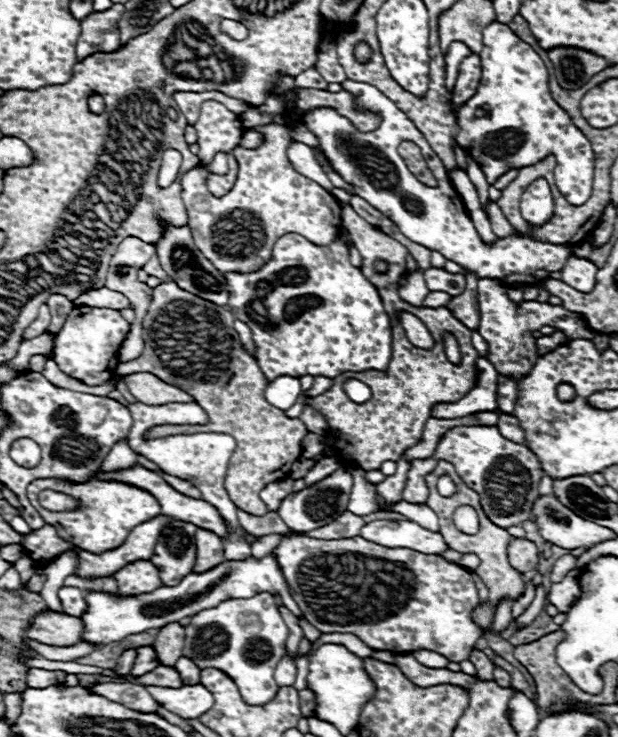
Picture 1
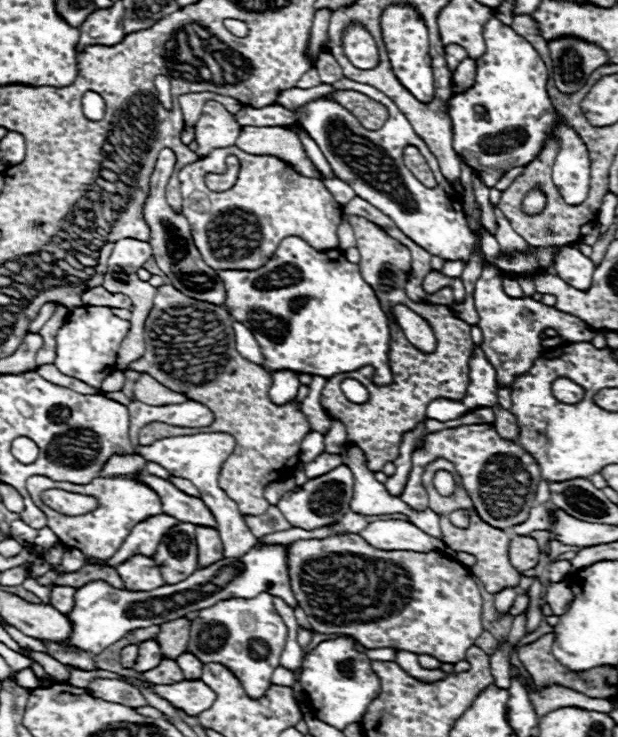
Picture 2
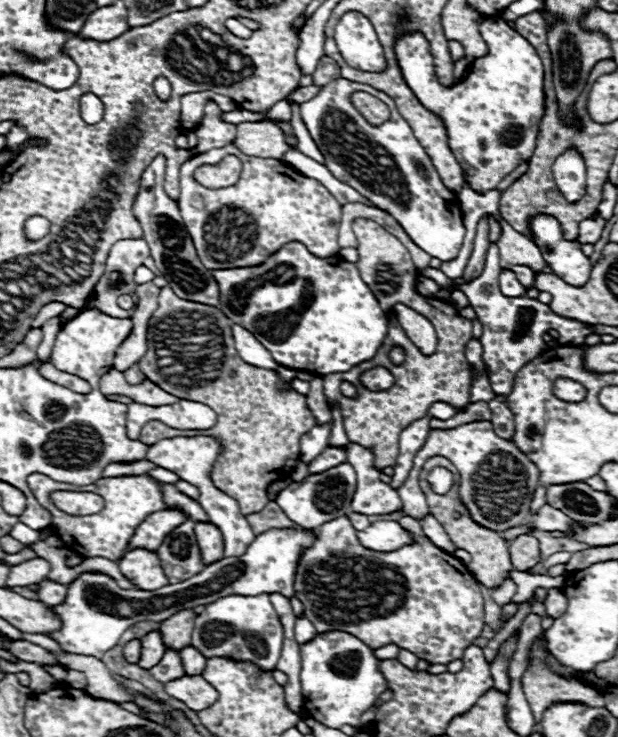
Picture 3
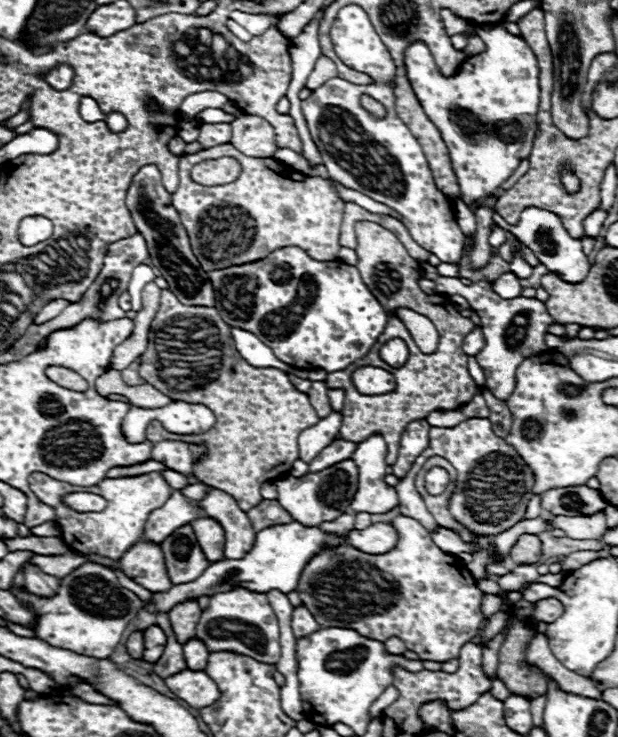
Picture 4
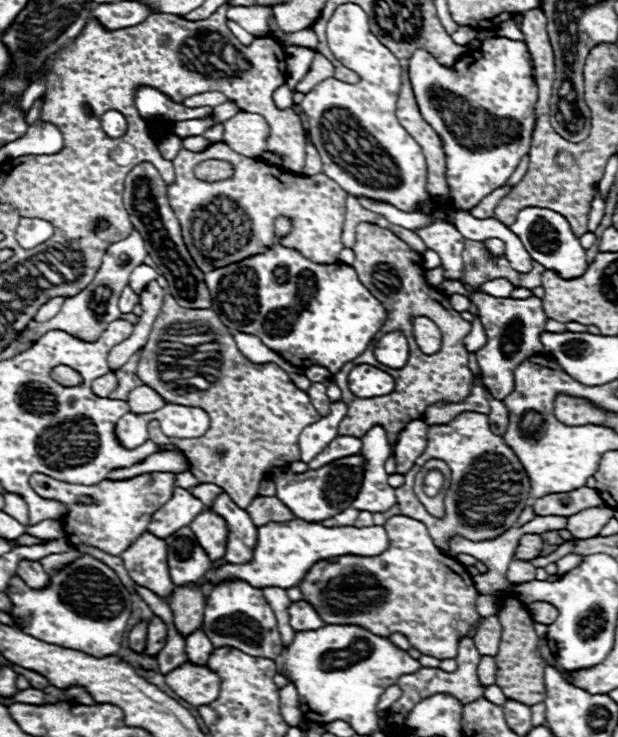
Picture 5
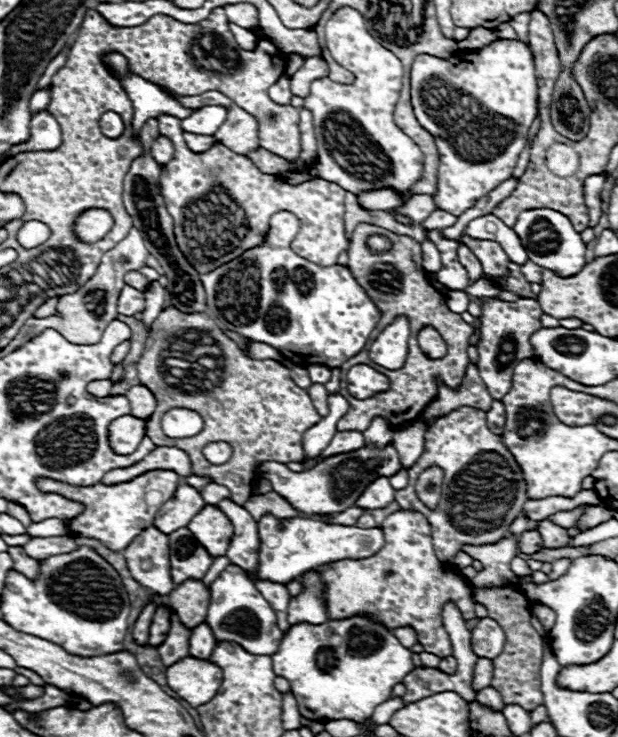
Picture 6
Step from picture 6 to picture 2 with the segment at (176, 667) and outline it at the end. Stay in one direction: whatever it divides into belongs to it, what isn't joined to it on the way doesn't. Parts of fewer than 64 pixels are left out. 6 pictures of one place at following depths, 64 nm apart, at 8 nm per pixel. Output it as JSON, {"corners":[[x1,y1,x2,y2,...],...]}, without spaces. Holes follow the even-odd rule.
{"corners":[[125,678,138,686,154,690,158,696,162,696,172,706,184,710,190,716,196,716,196,714,208,710,216,700,214,690,208,684,204,684,202,680,182,680,178,684,153,685,136,678]]}

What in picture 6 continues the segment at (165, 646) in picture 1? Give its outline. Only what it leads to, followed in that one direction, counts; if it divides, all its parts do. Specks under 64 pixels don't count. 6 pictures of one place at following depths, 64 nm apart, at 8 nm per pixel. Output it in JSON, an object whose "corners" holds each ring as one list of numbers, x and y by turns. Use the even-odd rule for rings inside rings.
{"corners":[[186,580,178,584,168,598,184,626,194,628,204,622,210,604,210,588,202,580]]}

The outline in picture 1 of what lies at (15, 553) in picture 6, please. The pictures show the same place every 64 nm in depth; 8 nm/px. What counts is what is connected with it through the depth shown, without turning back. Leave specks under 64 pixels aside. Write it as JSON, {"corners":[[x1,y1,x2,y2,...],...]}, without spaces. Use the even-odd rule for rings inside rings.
{"corners":[[62,586,58,590,58,598,62,602,62,608,68,616,80,616,86,610,86,602,84,602,84,592,78,588,70,588,70,586]]}

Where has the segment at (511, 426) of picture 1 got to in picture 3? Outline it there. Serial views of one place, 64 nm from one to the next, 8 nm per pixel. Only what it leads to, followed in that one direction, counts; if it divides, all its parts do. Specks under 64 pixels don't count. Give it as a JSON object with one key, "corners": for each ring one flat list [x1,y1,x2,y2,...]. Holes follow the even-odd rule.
{"corners":[[490,400,488,402,490,410,492,410,492,424,494,424,494,432,498,432,498,436,502,438,512,438,514,436,514,414,510,412,510,408,500,402,500,400]]}

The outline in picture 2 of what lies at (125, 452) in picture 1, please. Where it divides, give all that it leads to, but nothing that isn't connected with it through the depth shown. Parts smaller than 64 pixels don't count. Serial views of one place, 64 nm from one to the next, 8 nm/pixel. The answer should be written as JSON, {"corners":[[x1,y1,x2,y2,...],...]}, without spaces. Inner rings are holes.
{"corners":[[114,456,106,462,100,476,130,476,132,472,142,472,146,460,142,456]]}

